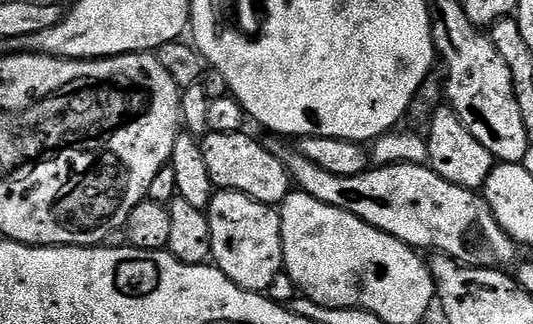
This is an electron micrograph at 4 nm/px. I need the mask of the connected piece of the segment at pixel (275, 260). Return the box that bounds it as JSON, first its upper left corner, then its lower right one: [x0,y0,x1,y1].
[207,190,285,292]

